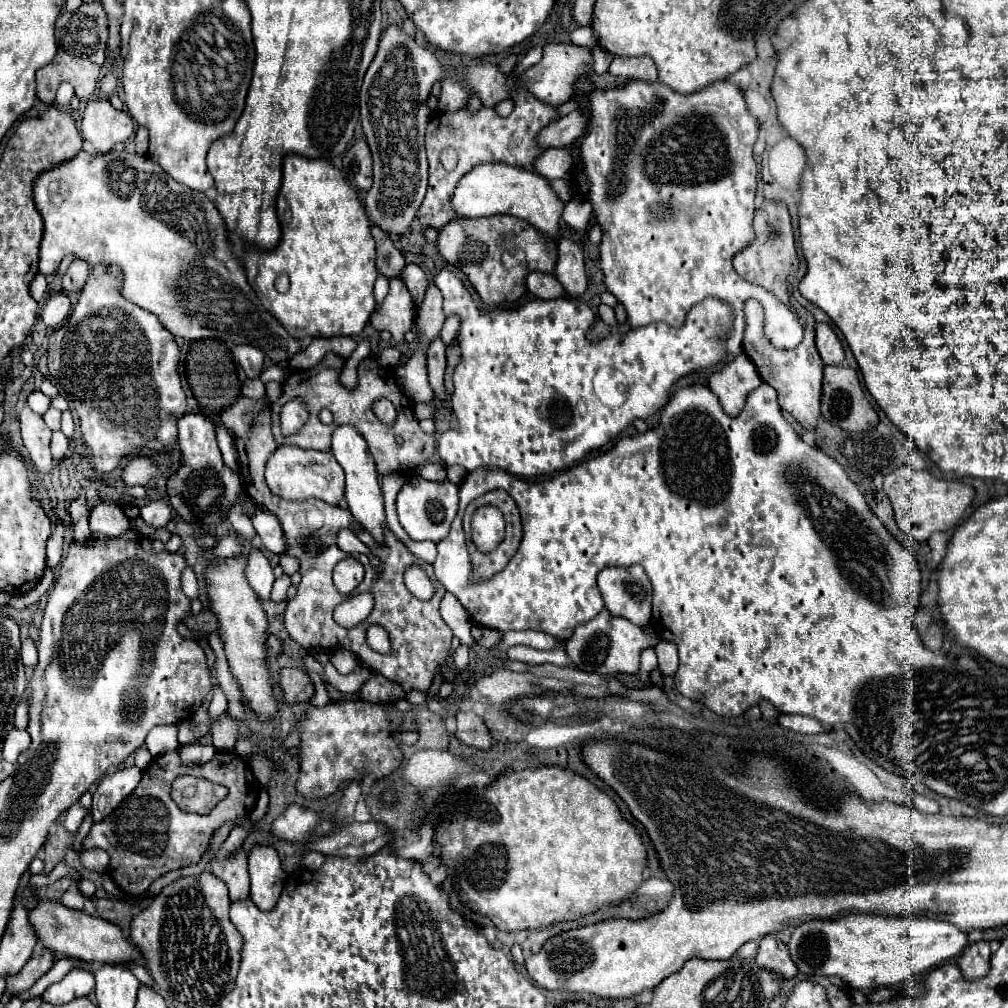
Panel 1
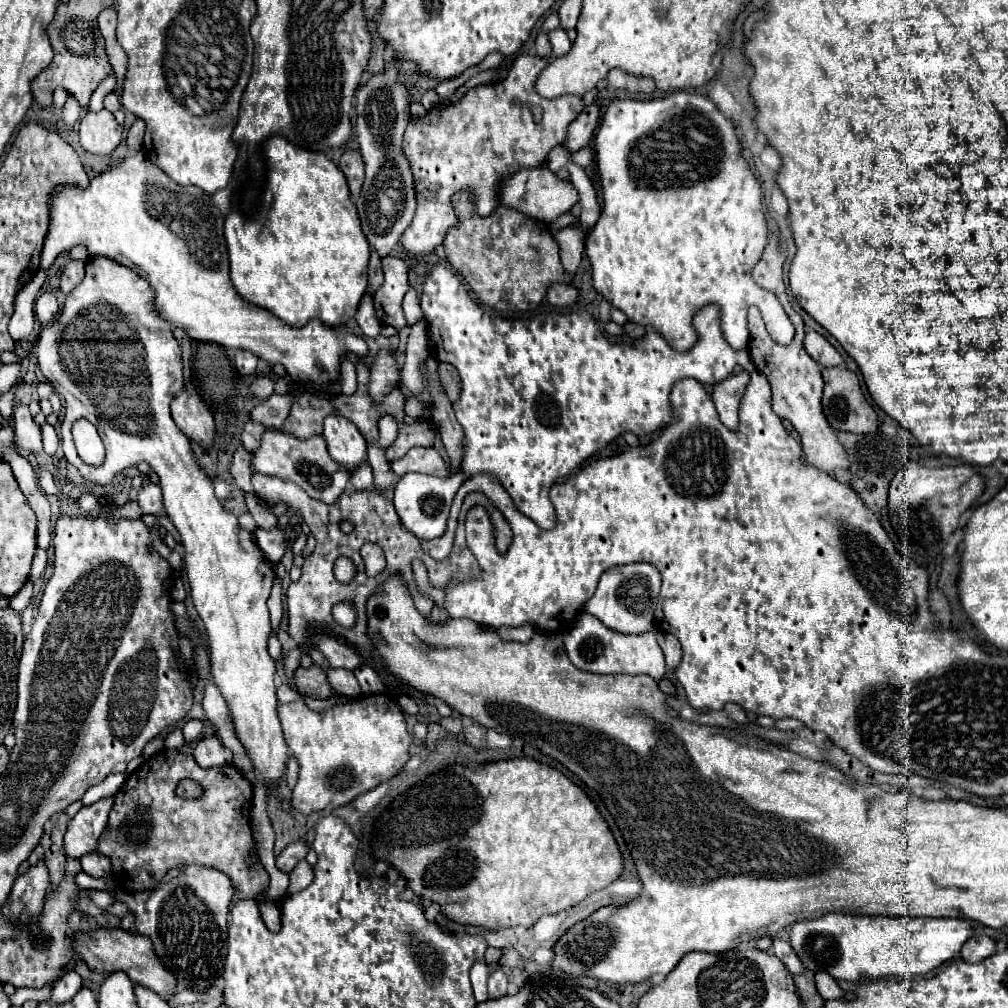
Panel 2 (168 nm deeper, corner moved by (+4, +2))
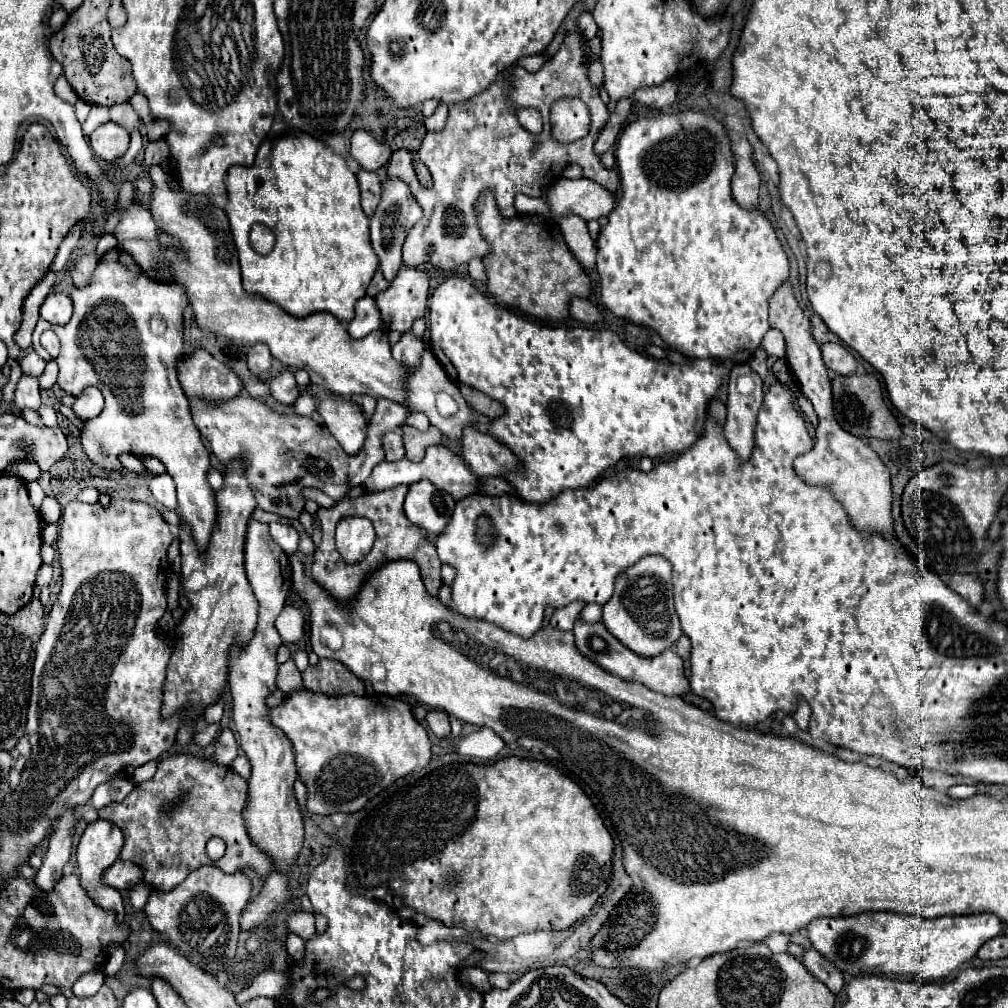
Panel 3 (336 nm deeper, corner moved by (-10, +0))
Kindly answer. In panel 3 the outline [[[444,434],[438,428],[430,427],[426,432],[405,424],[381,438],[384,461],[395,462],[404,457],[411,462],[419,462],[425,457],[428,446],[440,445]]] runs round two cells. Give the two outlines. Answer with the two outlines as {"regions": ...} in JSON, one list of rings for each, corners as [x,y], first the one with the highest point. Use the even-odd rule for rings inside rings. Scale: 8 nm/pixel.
{"regions":[[[[405,424],[400,427],[405,450],[405,458],[411,462],[419,462],[425,457],[428,446],[440,445],[444,434],[438,428],[430,427],[426,432]]],[[[396,428],[395,430],[383,434],[381,442],[384,461],[395,462],[404,458],[405,450],[402,440],[402,431],[400,428]]]]}

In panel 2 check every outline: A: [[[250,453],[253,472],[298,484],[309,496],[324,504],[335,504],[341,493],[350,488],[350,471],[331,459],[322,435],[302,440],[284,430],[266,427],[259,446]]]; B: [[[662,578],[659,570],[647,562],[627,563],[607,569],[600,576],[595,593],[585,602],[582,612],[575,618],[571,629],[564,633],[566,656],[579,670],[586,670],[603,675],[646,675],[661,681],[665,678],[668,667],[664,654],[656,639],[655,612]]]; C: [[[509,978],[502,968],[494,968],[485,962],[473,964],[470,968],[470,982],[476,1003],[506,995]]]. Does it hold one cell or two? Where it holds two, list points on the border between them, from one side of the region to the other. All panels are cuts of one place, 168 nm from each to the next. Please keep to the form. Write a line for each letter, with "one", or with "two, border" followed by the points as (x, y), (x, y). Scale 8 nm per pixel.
A: one
B: two, border (582, 611), (594, 615), (610, 629), (621, 633), (642, 634), (647, 631), (655, 631)
C: two, border (493, 967), (486, 983), (488, 998)

